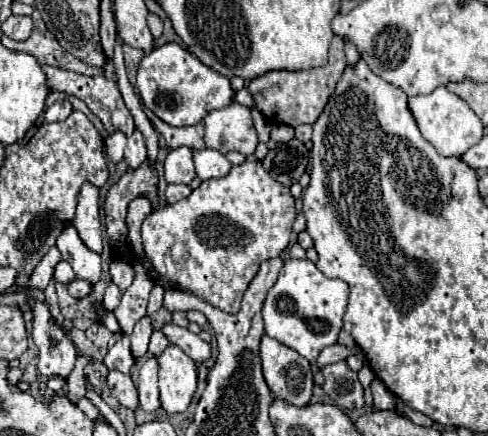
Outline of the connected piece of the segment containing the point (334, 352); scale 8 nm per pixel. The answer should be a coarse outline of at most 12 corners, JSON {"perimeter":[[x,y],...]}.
{"perimeter":[[329,345],[319,353],[317,367],[361,355],[359,347]]}

